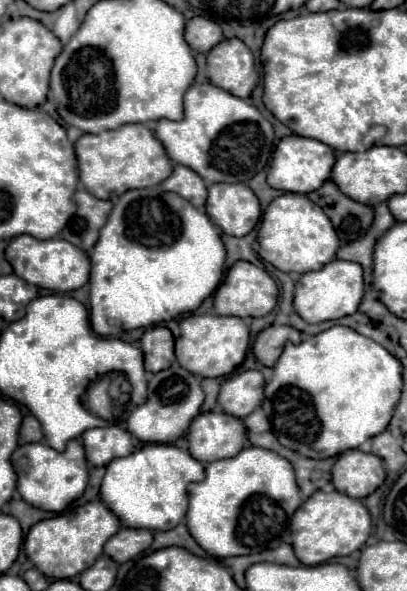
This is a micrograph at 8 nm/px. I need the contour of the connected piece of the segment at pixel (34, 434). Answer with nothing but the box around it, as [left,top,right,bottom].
[19,414,43,444]

